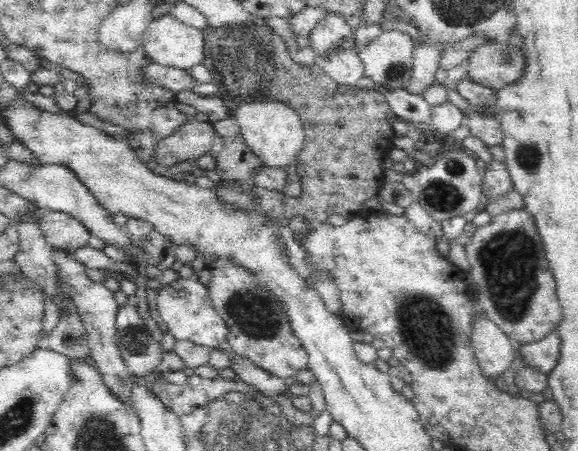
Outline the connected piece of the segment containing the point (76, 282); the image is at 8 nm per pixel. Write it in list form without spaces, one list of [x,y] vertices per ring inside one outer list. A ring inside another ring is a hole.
[[[54,249],[55,266],[58,275],[61,277],[63,285],[71,294],[72,303],[76,306],[79,319],[83,322],[88,335],[88,344],[90,347],[90,357],[93,358],[97,372],[105,380],[108,389],[110,389],[117,399],[129,401],[131,397],[131,373],[128,371],[125,361],[120,355],[117,345],[116,317],[120,309],[119,303],[115,301],[114,293],[111,293],[101,282],[95,282],[87,275],[87,267],[73,258],[73,253],[65,250]]]

